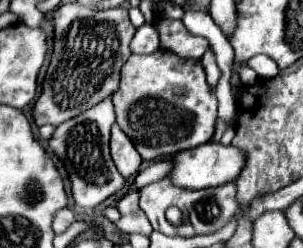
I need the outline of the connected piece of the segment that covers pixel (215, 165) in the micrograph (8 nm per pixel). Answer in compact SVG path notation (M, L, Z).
M206 142L192 150L178 152L174 156L174 168L170 172L170 178L180 188L190 188L190 190L214 188L214 186L222 186L226 182L234 182L240 176L244 164L246 164L246 154L238 152L238 148L224 146L220 142Z

